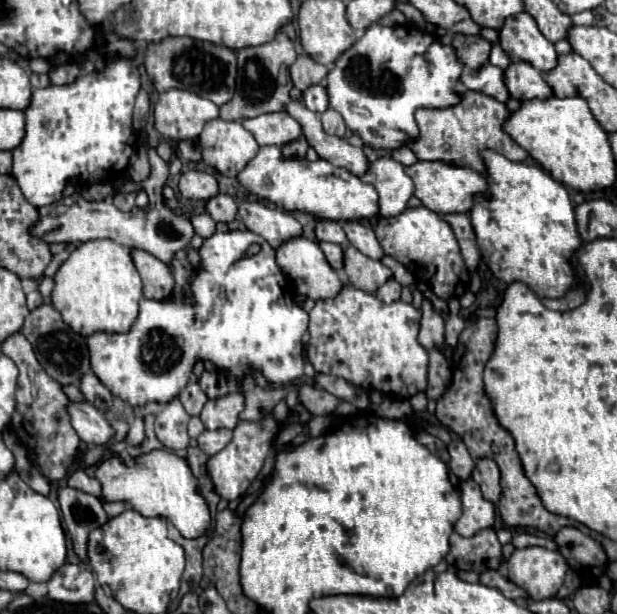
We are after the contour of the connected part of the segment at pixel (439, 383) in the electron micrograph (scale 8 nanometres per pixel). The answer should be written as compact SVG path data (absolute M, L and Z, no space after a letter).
M430 349L428 355L430 355L430 367L428 367L426 395L428 395L428 399L436 401L436 399L440 399L444 395L452 373L450 373L450 365L448 365L446 355L440 349Z

